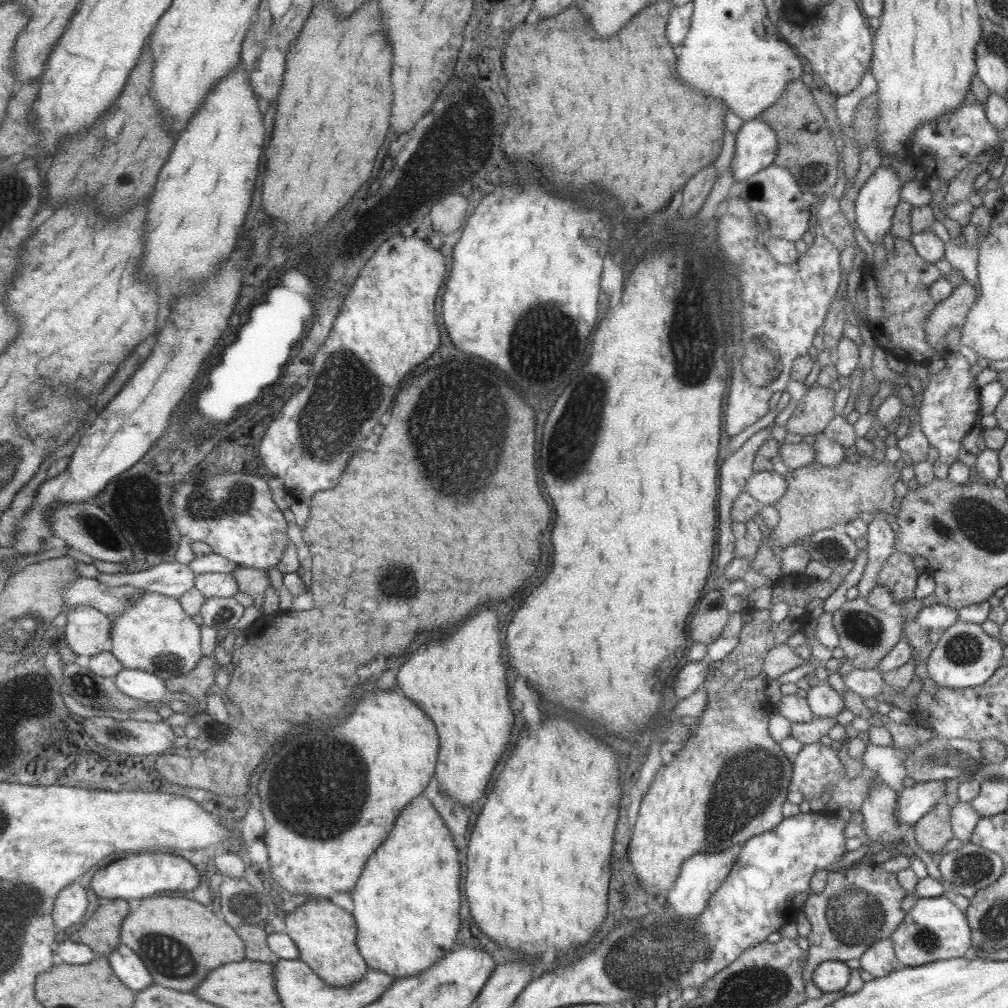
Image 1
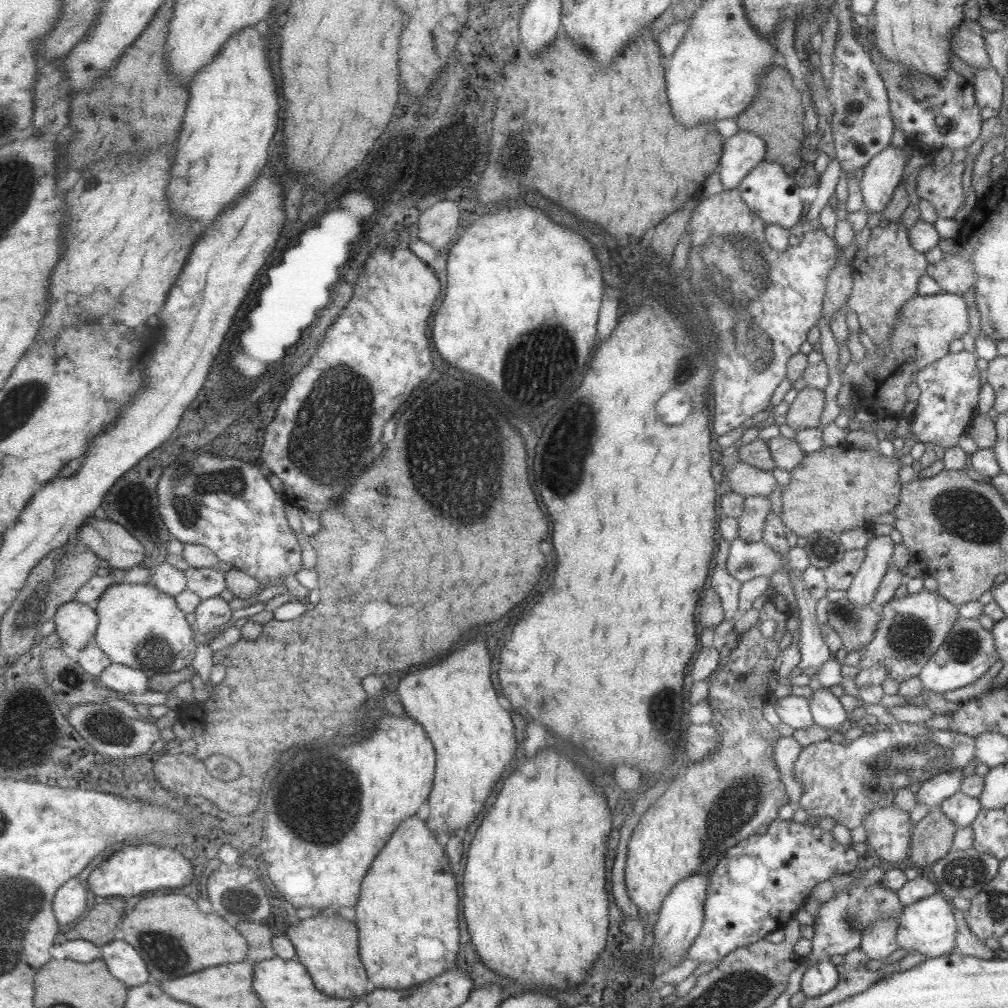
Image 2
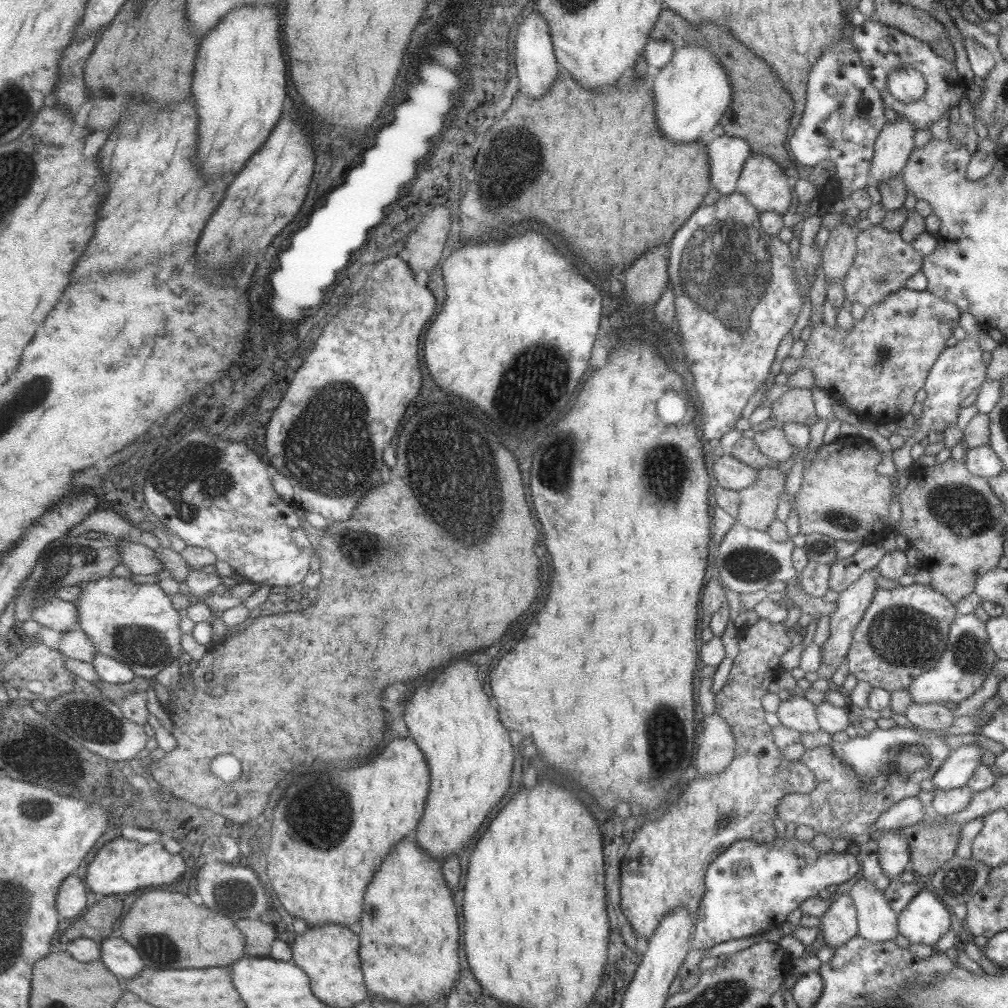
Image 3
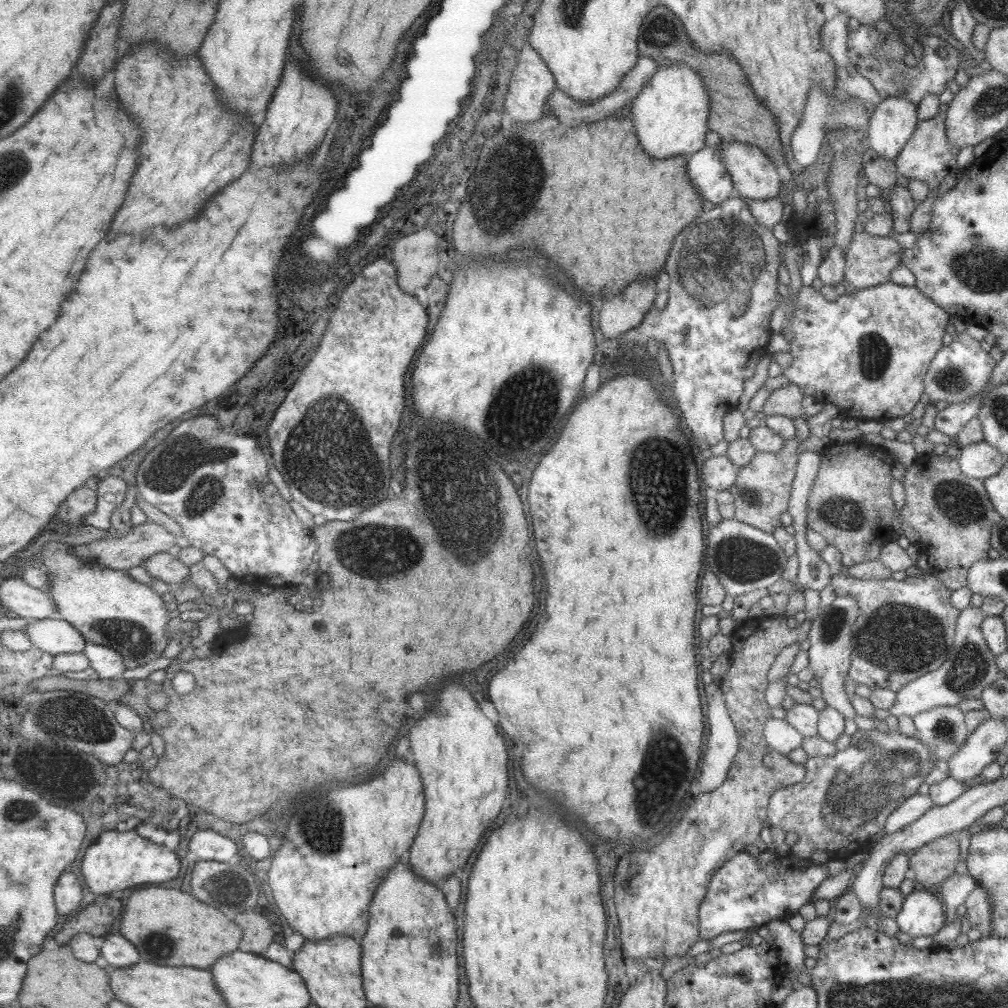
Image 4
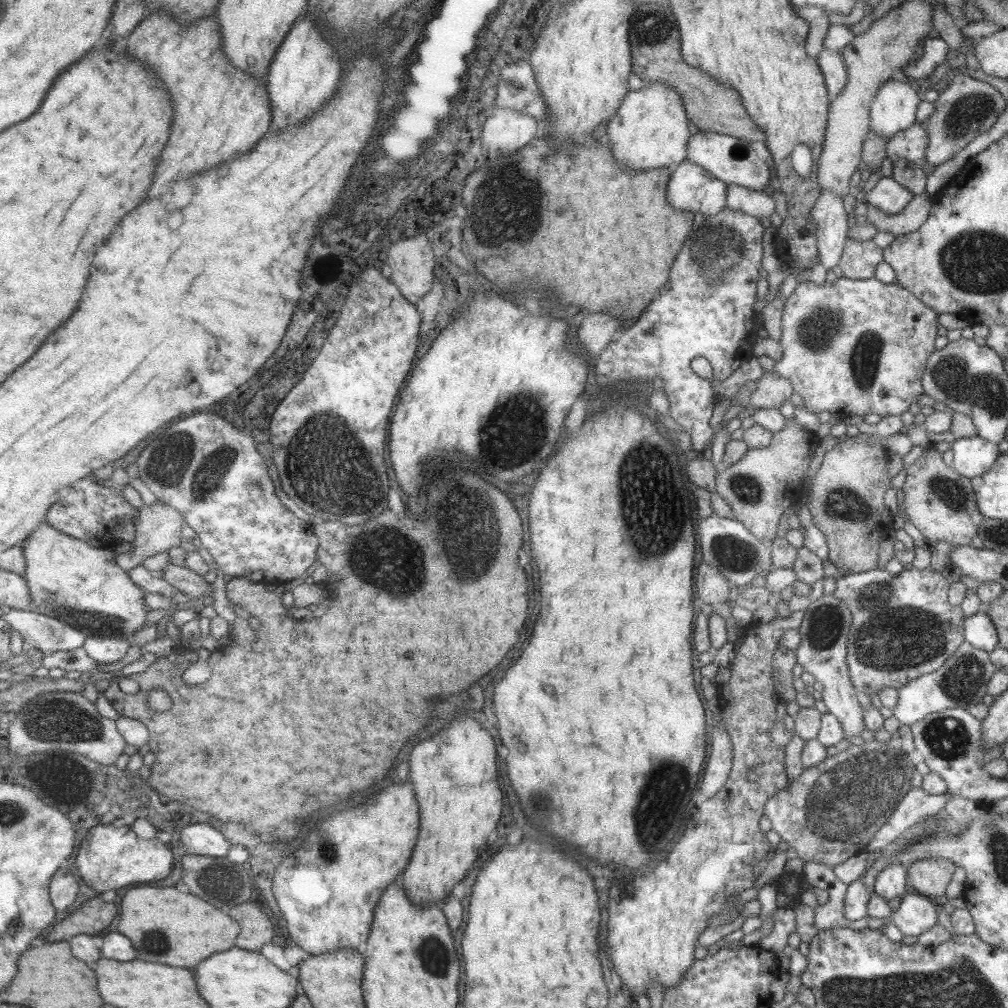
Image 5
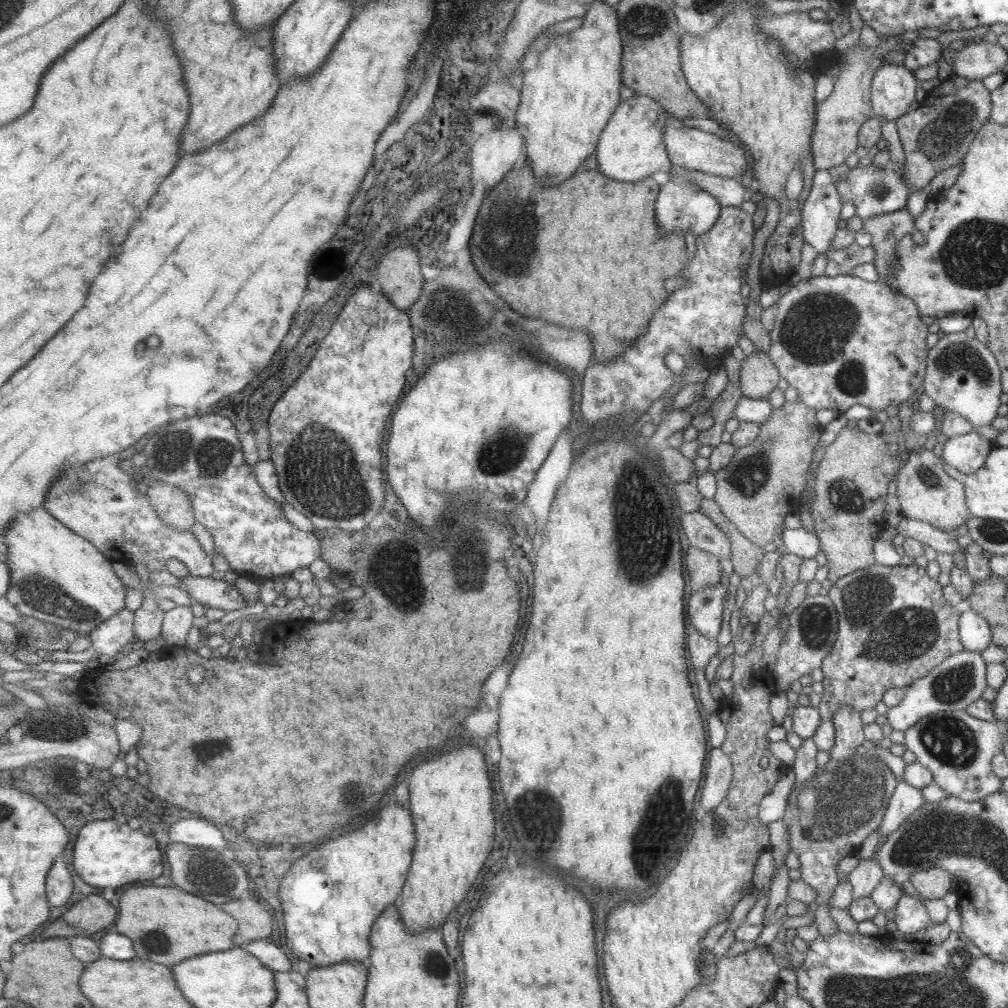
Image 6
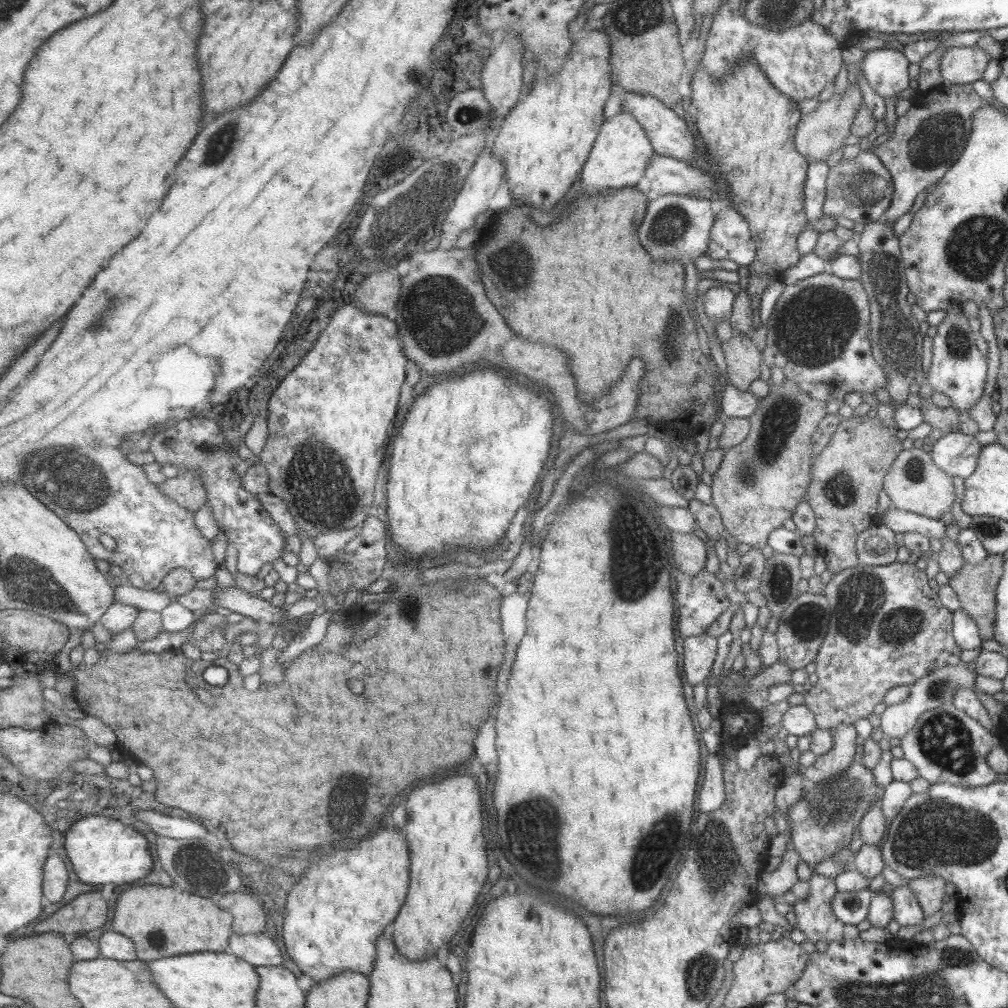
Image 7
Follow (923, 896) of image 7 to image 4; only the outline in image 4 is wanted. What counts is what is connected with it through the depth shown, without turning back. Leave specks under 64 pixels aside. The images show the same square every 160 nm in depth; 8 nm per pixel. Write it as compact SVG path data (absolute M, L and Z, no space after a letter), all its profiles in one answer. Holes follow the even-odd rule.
M954 833L947 834L941 838L936 838L925 843L921 848L914 850L914 853L908 857L908 868L915 874L915 884L923 890L927 888L936 888L938 890L943 879L947 878L955 868L958 861L958 844Z

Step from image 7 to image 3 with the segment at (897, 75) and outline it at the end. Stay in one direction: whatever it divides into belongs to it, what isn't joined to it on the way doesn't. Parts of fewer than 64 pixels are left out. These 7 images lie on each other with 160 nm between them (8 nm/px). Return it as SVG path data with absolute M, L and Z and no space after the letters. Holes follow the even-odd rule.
M897 113L896 119L887 121L874 140L874 153L869 176L873 186L899 174L909 153L914 149L911 123Z

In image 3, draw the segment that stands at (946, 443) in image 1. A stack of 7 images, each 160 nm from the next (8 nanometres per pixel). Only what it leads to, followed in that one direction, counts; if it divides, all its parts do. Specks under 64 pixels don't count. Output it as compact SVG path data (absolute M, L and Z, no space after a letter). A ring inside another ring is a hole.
M961 312L958 326L962 327L966 336L958 340L955 345L945 347L927 373L923 389L925 399L921 402L923 408L919 418L917 430L928 433L929 431L942 433L951 423L957 422L959 404L969 396L973 390L978 389L986 379L987 365L981 359L982 350L977 346L978 330L980 325L968 312Z

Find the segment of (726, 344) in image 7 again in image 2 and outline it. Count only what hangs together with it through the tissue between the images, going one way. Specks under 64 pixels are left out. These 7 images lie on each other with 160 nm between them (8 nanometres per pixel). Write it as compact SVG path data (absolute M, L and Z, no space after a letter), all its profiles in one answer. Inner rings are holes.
M803 387L785 412L785 424L794 431L819 427L824 407L823 390Z

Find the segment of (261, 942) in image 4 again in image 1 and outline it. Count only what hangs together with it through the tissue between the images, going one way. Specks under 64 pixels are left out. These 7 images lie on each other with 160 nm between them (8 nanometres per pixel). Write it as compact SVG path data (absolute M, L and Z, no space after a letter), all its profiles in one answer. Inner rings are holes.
M245 924L239 926L238 934L246 943L246 959L269 963L278 963L280 957L269 948L269 929L266 925Z

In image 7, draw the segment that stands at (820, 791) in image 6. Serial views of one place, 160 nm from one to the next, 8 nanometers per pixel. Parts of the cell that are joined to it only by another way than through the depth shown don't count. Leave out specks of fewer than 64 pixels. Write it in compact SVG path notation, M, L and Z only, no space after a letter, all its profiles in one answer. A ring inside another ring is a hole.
M861 750L855 753L853 762L841 774L829 778L821 784L813 784L803 797L800 795L800 799L793 803L793 806L790 806L787 814L787 820L789 820L791 828L790 838L800 860L812 869L821 860L831 857L841 847L847 846L851 840L853 830L859 824L861 815L865 814L865 811L868 811L868 808L875 801L880 800L882 794L883 786L874 784L872 772L862 765ZM812 873L807 882L809 883L809 896L804 901L796 901L792 909L796 921L795 928L805 935L805 941L811 941L811 943L815 944L823 939L829 944L838 939L847 938L847 940L853 940L857 938L858 934L855 928L852 925L842 924L842 922L835 919L835 914L831 912L831 907L829 907L831 898L834 898L834 894L838 891L834 879Z

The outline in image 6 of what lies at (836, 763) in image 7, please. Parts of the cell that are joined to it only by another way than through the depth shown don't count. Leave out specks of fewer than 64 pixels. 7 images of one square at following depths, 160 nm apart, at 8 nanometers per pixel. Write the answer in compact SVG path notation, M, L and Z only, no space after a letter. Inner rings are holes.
M843 707L830 718L833 723L834 743L828 750L830 760L841 760L855 752L855 748L864 741L864 724L859 713L851 707Z

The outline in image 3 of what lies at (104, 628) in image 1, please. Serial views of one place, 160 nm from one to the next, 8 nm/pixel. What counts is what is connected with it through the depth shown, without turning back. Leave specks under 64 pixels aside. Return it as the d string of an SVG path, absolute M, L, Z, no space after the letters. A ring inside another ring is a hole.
M53 596L52 600L35 607L32 620L49 627L59 633L69 629L78 628L80 624L80 611L74 602L69 602Z

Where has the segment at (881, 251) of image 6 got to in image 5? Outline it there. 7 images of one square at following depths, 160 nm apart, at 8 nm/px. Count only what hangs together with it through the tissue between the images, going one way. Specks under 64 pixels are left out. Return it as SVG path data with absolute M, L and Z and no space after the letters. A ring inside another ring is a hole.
M935 194L913 195L911 200L897 214L887 214L870 204L866 206L865 223L873 225L877 231L887 231L893 236L917 231L929 216Z

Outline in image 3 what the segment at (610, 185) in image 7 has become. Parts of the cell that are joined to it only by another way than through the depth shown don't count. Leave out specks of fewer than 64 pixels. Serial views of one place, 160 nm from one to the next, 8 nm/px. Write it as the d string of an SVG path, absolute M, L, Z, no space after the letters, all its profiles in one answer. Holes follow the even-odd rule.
M698 44L675 47L671 60L659 68L651 84L656 129L669 142L695 142L711 135L731 100L731 89L722 66Z

